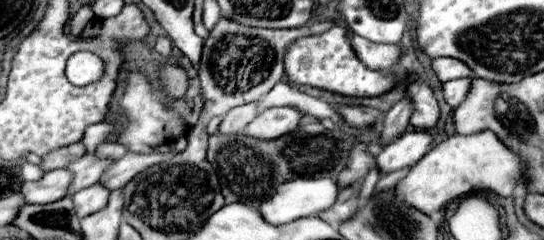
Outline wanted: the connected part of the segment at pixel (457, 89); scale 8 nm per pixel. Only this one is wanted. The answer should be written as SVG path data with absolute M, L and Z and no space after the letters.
M469 76L469 78L459 78L459 80L451 80L451 82L443 84L445 100L449 102L451 108L457 108L465 100L465 96L471 90L471 82L473 82L473 78Z

